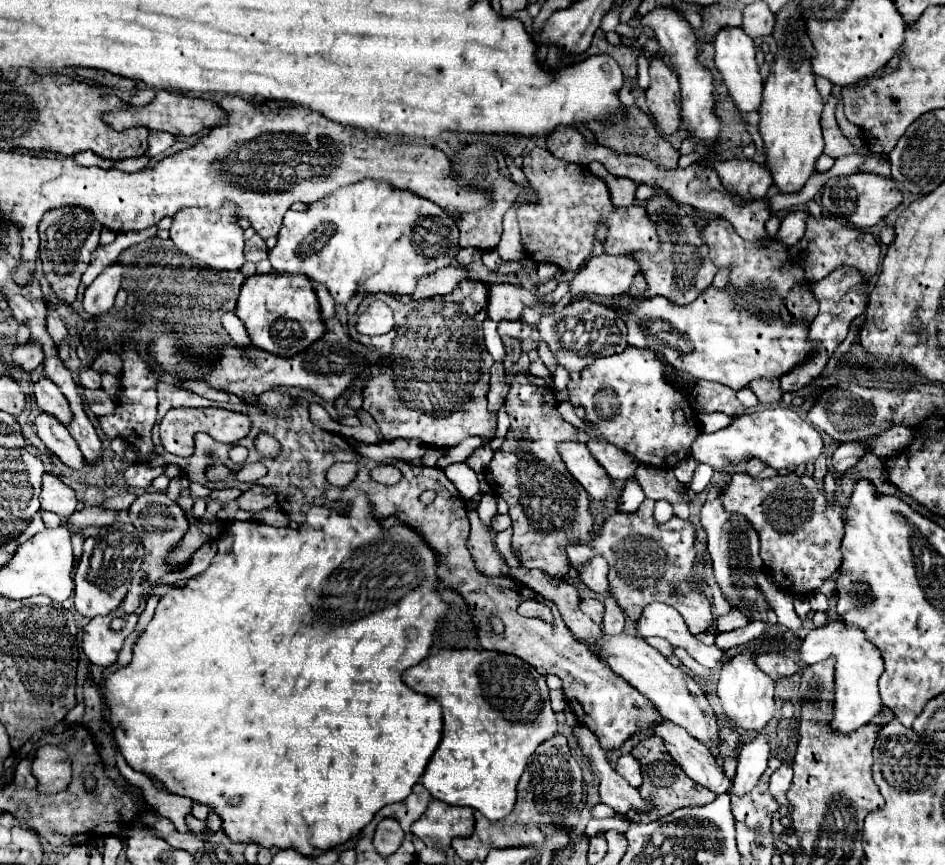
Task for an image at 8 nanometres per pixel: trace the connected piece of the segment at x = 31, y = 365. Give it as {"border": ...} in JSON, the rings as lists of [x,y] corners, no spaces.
{"border":[[[28,341],[26,345],[14,347],[14,351],[12,351],[12,359],[14,359],[14,365],[16,365],[16,367],[20,367],[20,369],[32,373],[38,365],[42,365],[44,355],[42,355],[42,349],[40,349],[38,343]]]}

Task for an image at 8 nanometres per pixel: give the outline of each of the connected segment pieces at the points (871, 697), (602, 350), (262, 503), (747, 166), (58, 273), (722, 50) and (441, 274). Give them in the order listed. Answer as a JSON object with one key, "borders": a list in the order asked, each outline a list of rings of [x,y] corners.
{"borders":[[[[832,621],[824,629],[812,629],[806,639],[822,639],[822,649],[826,653],[834,653],[836,667],[834,667],[834,709],[832,709],[832,721],[830,729],[836,733],[852,733],[858,727],[866,725],[880,713],[884,707],[880,701],[880,689],[878,679],[884,671],[884,661],[880,657],[880,651],[866,641],[864,633],[856,627],[848,627],[842,621]]],[[[570,301],[562,311],[556,311],[552,315],[524,309],[522,319],[538,319],[536,329],[540,331],[540,339],[550,347],[558,365],[562,365],[568,373],[580,373],[584,367],[592,365],[592,361],[610,353],[618,353],[618,345],[628,345],[624,341],[626,325],[616,317],[612,309],[594,301]]],[[[254,483],[248,491],[244,491],[244,493],[238,497],[238,507],[244,509],[244,511],[256,513],[256,511],[262,511],[262,509],[270,507],[270,501],[272,501],[272,505],[276,503],[276,493],[274,493],[274,489]]],[[[752,159],[716,161],[714,169],[718,171],[726,189],[736,193],[740,201],[766,197],[772,185],[770,169],[764,163],[756,163]]],[[[60,207],[48,211],[40,225],[40,261],[44,265],[44,275],[54,291],[54,295],[72,305],[76,301],[76,289],[84,271],[88,269],[90,255],[100,245],[100,229],[102,225],[96,223],[94,215],[82,207]]],[[[724,27],[716,33],[714,47],[716,47],[716,57],[714,57],[716,67],[720,69],[738,109],[744,113],[758,109],[762,103],[762,75],[758,71],[758,63],[754,55],[754,41],[740,27]]],[[[444,267],[436,273],[432,273],[426,279],[420,279],[416,291],[412,293],[412,299],[434,299],[436,295],[448,295],[460,285],[460,281],[468,279],[466,267]]]]}

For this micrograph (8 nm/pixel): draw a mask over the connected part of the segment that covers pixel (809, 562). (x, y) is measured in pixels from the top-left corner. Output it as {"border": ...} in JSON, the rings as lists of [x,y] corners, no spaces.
{"border":[[[736,473],[724,487],[722,503],[728,511],[742,513],[748,521],[752,521],[752,525],[760,533],[760,557],[764,559],[768,575],[792,597],[810,597],[824,585],[826,579],[830,579],[838,571],[842,563],[840,541],[844,535],[842,507],[838,505],[838,501],[834,501],[834,505],[828,505],[824,493],[816,489],[812,475],[788,473],[788,475],[776,475],[774,479],[756,481],[746,473]]]}

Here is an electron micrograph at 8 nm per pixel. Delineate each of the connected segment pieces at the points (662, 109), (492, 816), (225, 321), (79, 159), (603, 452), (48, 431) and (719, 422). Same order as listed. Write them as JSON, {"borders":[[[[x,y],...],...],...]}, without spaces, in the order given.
{"borders":[[[[658,55],[650,59],[650,87],[646,89],[646,101],[662,133],[670,135],[680,127],[678,77]]],[[[442,649],[430,653],[422,663],[404,673],[404,683],[414,691],[434,697],[444,711],[442,741],[422,775],[424,787],[434,799],[448,805],[464,805],[478,809],[486,819],[500,821],[516,805],[516,785],[524,767],[536,747],[558,733],[558,719],[550,705],[550,689],[544,675],[536,673],[532,665],[508,653],[486,649]]],[[[228,311],[226,315],[222,315],[222,325],[228,331],[228,335],[234,339],[236,345],[240,345],[240,347],[250,347],[252,345],[252,341],[246,337],[248,333],[246,333],[244,323],[236,317],[234,311]]],[[[80,151],[80,153],[76,153],[76,155],[74,155],[74,161],[76,161],[78,165],[84,165],[84,167],[96,165],[96,167],[102,167],[102,169],[112,169],[112,161],[102,159],[102,157],[98,157],[96,153],[92,153],[92,151]]],[[[590,439],[590,441],[586,441],[586,447],[592,453],[592,457],[606,469],[606,473],[612,479],[634,477],[634,471],[640,465],[636,461],[636,457],[630,457],[628,453],[624,453],[616,445],[608,445],[608,441]]],[[[44,411],[38,413],[36,433],[44,441],[44,445],[54,455],[60,457],[62,463],[66,463],[72,469],[80,469],[84,465],[84,457],[82,457],[76,441],[68,433],[68,429],[64,425],[60,425],[60,421],[56,421],[56,417],[52,417],[50,413],[44,413]]],[[[706,413],[706,415],[700,415],[698,417],[698,423],[700,423],[700,429],[704,433],[712,433],[712,431],[718,431],[718,429],[724,429],[730,425],[730,417],[724,415],[724,413]]]]}

